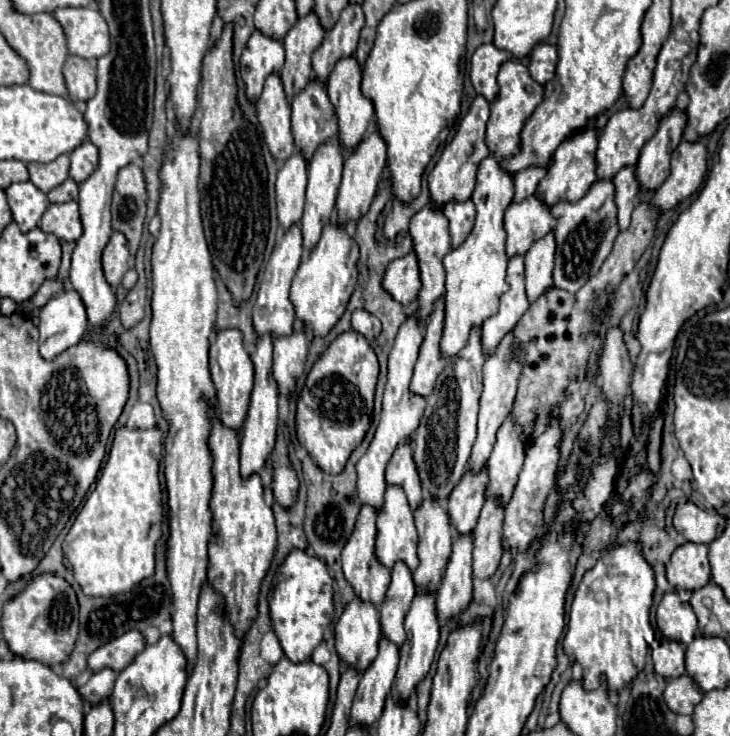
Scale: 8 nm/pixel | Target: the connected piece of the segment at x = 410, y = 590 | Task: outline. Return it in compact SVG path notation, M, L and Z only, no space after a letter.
M398 560L392 568L392 582L386 592L386 600L380 606L382 634L388 636L388 640L396 642L398 646L402 646L406 640L404 616L412 604L414 594L416 584L412 580L412 570L402 560Z

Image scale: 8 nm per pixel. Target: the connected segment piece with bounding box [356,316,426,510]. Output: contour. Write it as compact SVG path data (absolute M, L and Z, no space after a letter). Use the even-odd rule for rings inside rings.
M408 316L404 320L404 324L400 326L400 332L396 336L396 342L390 350L388 356L388 382L384 388L384 402L382 402L382 416L380 416L380 424L376 428L374 440L370 442L366 454L360 458L360 462L356 464L356 472L358 472L358 496L362 504L372 504L376 510L380 510L380 504L384 500L384 488L386 488L386 480L384 480L384 468L388 464L388 460L392 458L392 452L396 450L396 444L406 442L414 430L418 428L418 420L424 412L426 400L422 396L416 396L410 392L410 378L412 378L412 370L416 364L416 356L418 356L418 348L422 344L422 328L424 322L420 322L416 316Z

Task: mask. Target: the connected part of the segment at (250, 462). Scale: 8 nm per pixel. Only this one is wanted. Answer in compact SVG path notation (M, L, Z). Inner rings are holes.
M262 336L256 344L256 352L252 356L254 362L254 390L250 398L248 416L244 422L244 436L240 436L240 474L246 480L252 474L258 474L268 460L274 444L276 444L276 428L278 428L278 396L276 396L276 380L272 380L272 338Z

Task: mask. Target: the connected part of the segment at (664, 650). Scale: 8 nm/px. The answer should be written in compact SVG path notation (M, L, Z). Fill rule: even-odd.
M658 638L652 646L652 662L656 674L664 678L678 678L686 672L685 649L688 645L676 644L674 640Z

